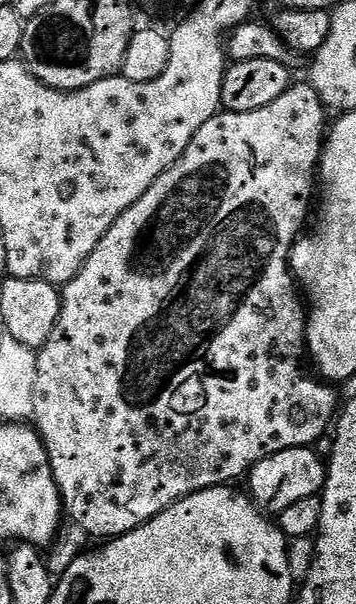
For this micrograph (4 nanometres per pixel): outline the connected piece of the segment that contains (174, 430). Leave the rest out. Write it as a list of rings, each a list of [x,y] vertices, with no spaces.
[[[302,81],[302,83],[295,82],[283,95],[276,97],[276,101],[272,101],[272,105],[264,105],[264,109],[252,109],[248,113],[232,113],[231,111],[223,110],[221,113],[213,115],[211,119],[204,121],[204,125],[200,125],[200,133],[196,133],[196,137],[192,137],[192,141],[188,145],[188,149],[184,149],[180,161],[176,161],[176,165],[172,165],[166,170],[154,182],[152,189],[148,189],[148,193],[144,193],[144,197],[140,197],[140,201],[136,201],[136,205],[129,207],[115,221],[112,229],[108,229],[108,233],[100,241],[100,245],[96,245],[96,249],[88,257],[88,261],[84,261],[80,273],[76,273],[76,277],[72,281],[68,281],[61,288],[62,308],[60,309],[60,317],[56,321],[56,329],[52,329],[52,337],[48,337],[48,341],[37,352],[38,372],[36,373],[35,411],[32,423],[37,430],[38,436],[42,439],[42,444],[46,446],[48,461],[52,465],[54,480],[58,486],[59,493],[62,494],[62,505],[65,514],[68,516],[69,522],[73,526],[84,529],[87,536],[94,538],[95,535],[96,538],[102,539],[98,541],[109,541],[119,535],[126,535],[129,531],[135,531],[137,527],[144,525],[152,517],[164,513],[164,509],[168,509],[176,501],[180,501],[197,491],[233,484],[235,481],[238,481],[234,479],[240,478],[241,475],[242,478],[249,476],[251,469],[260,461],[264,461],[276,453],[284,453],[284,449],[311,446],[321,435],[325,435],[331,430],[332,424],[336,419],[336,412],[340,407],[340,395],[329,382],[315,377],[308,366],[308,348],[306,346],[308,311],[304,306],[303,296],[296,286],[294,273],[290,270],[290,250],[293,249],[299,236],[303,234],[304,228],[302,226],[305,225],[306,214],[310,211],[310,198],[313,195],[315,198],[316,195],[316,176],[320,171],[322,148],[328,134],[328,119],[326,123],[326,115],[328,116],[327,108],[323,107],[316,89],[306,81]]]

